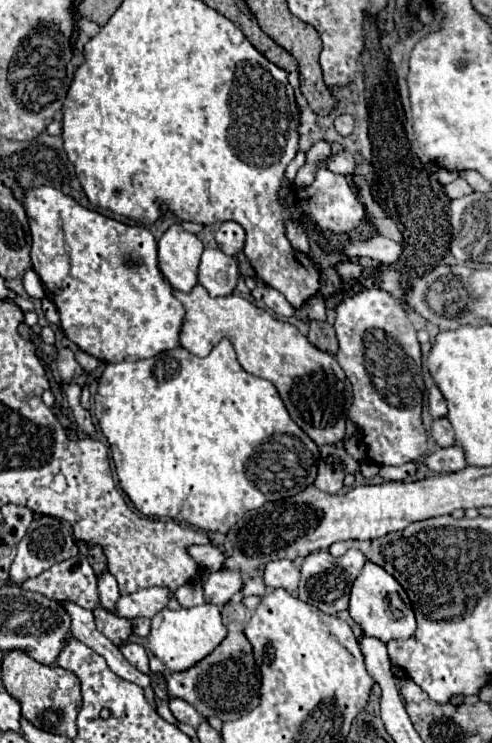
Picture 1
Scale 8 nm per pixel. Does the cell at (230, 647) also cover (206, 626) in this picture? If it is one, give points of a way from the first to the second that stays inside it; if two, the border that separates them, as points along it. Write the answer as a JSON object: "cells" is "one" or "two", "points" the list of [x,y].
{"cells":"two","points":[[167,672],[183,672],[183,670],[192,668],[223,642],[228,630],[223,624],[220,609]]}

